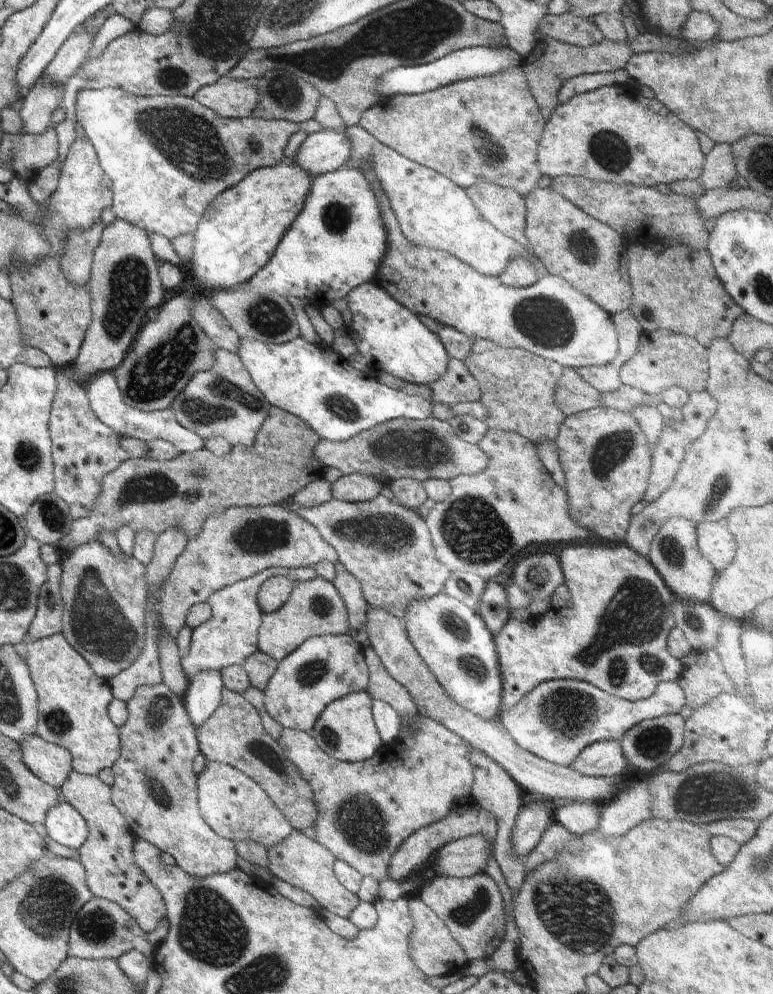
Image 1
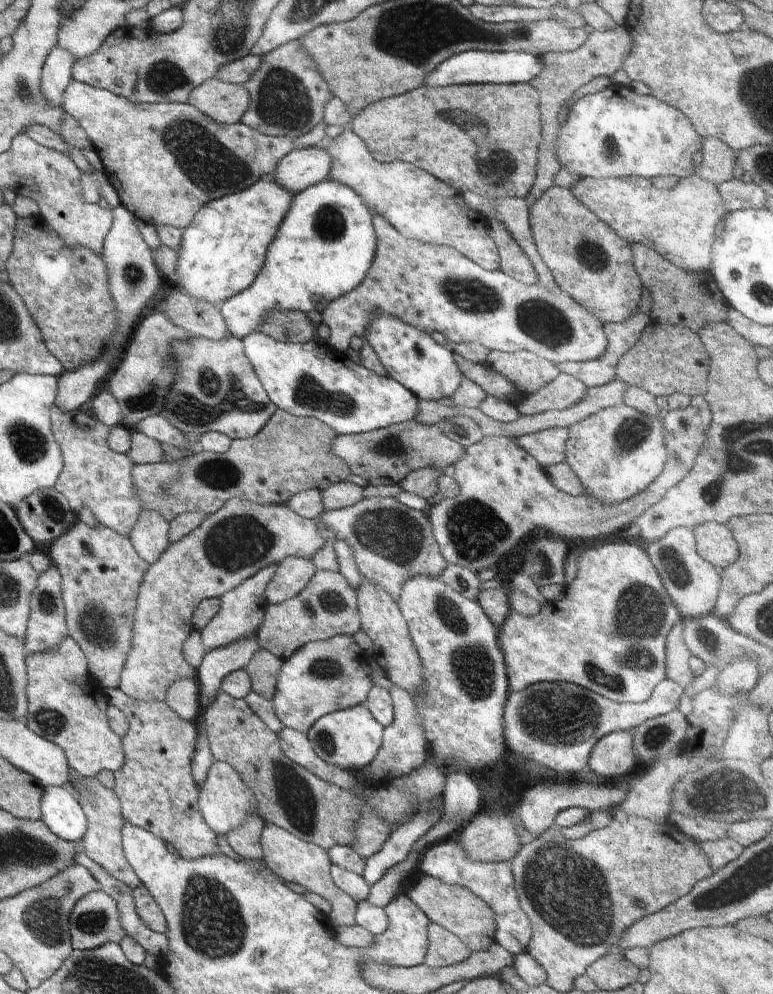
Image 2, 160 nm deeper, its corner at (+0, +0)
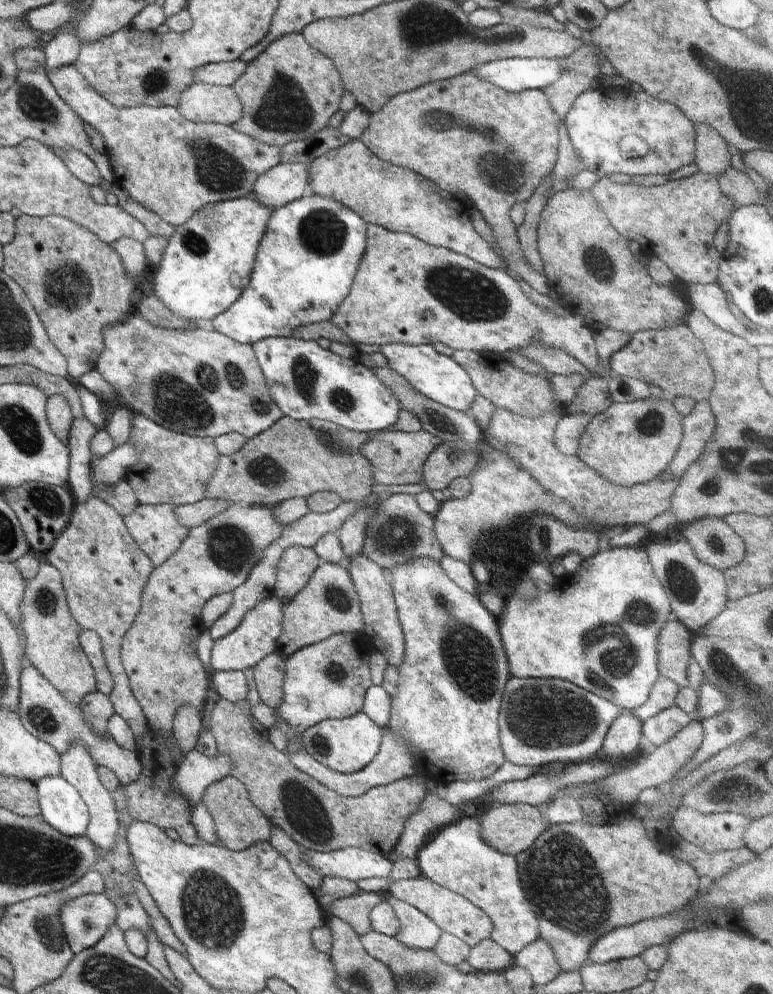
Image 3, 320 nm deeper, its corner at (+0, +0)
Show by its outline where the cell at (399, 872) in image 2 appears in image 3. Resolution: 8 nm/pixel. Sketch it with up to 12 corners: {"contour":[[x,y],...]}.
{"contour":[[360,891],[335,900],[331,914],[359,937],[374,930],[369,916],[385,892]]}

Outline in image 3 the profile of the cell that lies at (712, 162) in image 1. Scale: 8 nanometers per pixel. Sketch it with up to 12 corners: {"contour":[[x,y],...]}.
{"contour":[[695,124],[698,170],[718,176],[730,164],[727,142]]}

